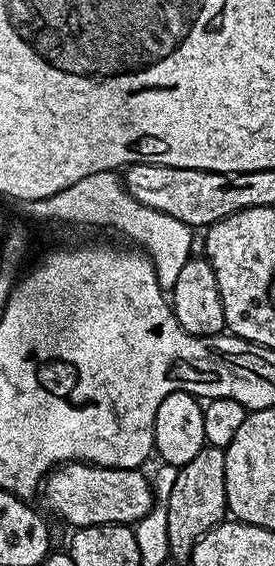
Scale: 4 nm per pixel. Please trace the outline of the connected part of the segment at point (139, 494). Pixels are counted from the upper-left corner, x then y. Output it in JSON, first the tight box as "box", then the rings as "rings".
{"box":[44,462,154,528],"rings":[[[68,462],[53,470],[44,479],[46,506],[54,514],[59,514],[70,528],[80,526],[125,526],[135,524],[142,517],[148,516],[153,508],[154,490],[151,479],[142,475],[141,469],[117,470],[107,466],[91,466],[88,462]]]}

